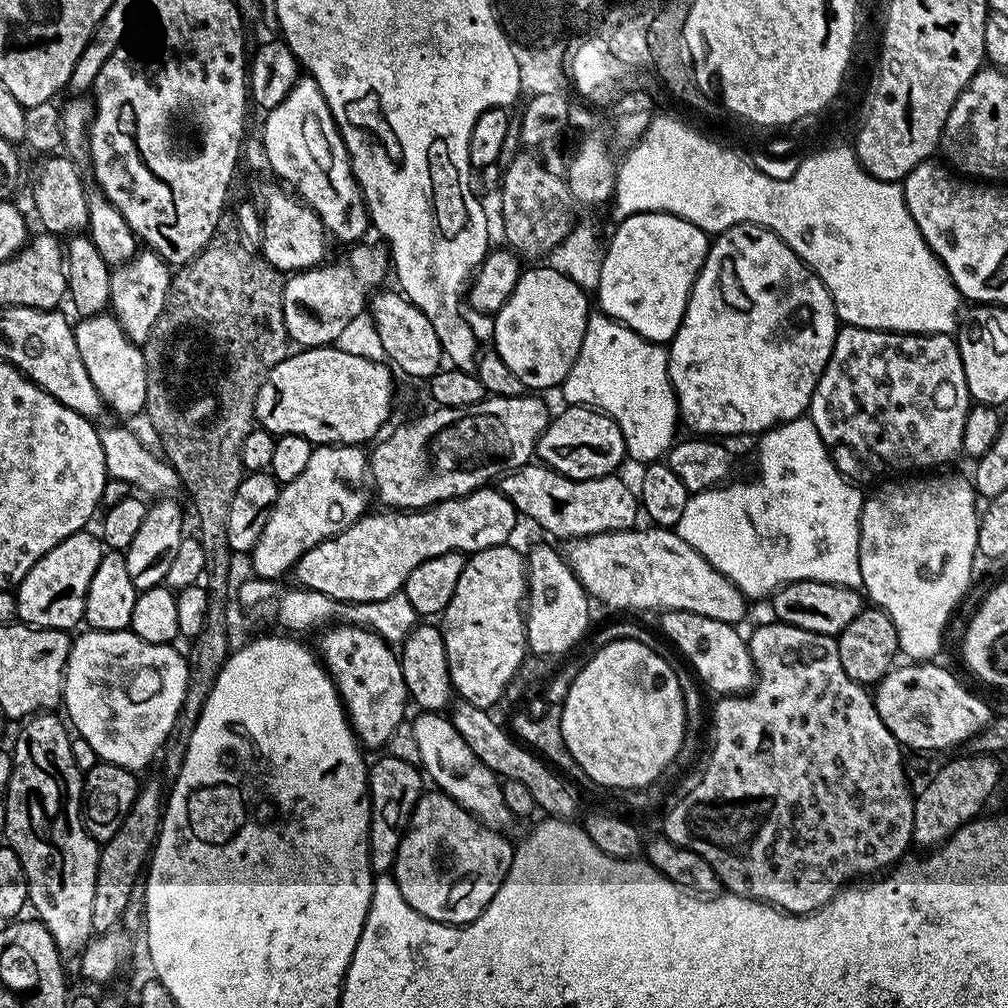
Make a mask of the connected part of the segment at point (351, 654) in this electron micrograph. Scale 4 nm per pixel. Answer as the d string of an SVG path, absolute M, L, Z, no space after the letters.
M336 622L325 627L320 634L319 659L336 683L336 692L344 703L356 739L365 749L382 747L399 730L404 711L410 708L399 655L393 645L386 643L376 632L359 628L356 624Z

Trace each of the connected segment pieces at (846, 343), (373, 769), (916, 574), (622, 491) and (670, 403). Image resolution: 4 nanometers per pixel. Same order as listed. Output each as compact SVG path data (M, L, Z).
M844 326L837 331L836 341L832 347L830 358L826 362L826 370L822 370L822 378L818 378L818 386L812 395L812 401L808 403L807 415L814 422L822 442L828 448L832 455L834 466L843 476L857 485L865 486L871 480L879 481L881 478L888 478L891 472L904 472L900 474L916 474L921 470L936 470L939 464L948 464L960 451L963 450L971 458L979 458L994 446L994 438L1000 436L1000 417L1001 409L996 406L972 406L968 412L970 397L968 387L966 386L966 370L962 366L960 357L960 348L957 346L955 339L948 334L921 334L919 332L889 332L882 329L857 328Z
M384 756L376 765L373 763L369 767L368 861L373 873L388 874L393 871L398 846L402 842L404 831L408 829L408 822L412 819L412 811L425 791L425 777L413 761L412 764L408 760L403 760L400 756Z
M948 472L945 476L936 476L940 474L924 474L919 478L904 478L901 484L888 484L892 482L884 482L879 485L873 496L869 495L864 501L864 509L860 515L860 569L862 570L862 588L873 605L877 608L883 608L884 613L892 619L898 634L898 642L900 643L900 652L905 657L911 658L916 662L928 662L933 659L932 656L940 648L940 639L944 636L944 627L948 624L948 619L952 616L952 611L956 608L956 603L964 596L964 591L968 588L968 583L972 580L972 559L977 559L978 549L978 530L980 529L980 516L978 508L976 512L976 500L978 501L978 493L974 487L973 481L968 480L964 476L955 476L954 473Z
M529 462L524 465L523 468L518 469L516 472L509 472L508 475L500 477L498 481L498 490L506 498L510 498L510 502L516 507L517 513L521 517L529 516L538 527L544 532L549 532L552 536L561 536L564 542L571 542L574 540L580 540L583 536L597 536L603 532L626 532L637 527L636 515L639 517L641 515L642 509L640 506L640 501L638 499L637 493L624 480L619 480L619 475L613 474L610 476L603 476L602 478L594 478L593 480L571 480L566 478L562 474L558 474L553 470L553 468L547 468L544 464L539 462Z
M599 310L593 311L588 317L584 341L578 350L578 358L570 374L566 374L562 391L564 391L565 405L591 406L614 418L614 422L618 422L622 430L624 450L629 457L638 455L640 448L667 450L677 439L676 420L678 424L681 419L680 405L677 403L676 392L668 377L667 347L642 338L634 330L612 320Z

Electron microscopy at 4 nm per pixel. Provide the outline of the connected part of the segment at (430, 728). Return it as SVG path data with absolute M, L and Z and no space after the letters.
M421 711L419 715L412 724L412 740L420 755L419 767L426 773L427 779L431 783L433 780L436 783L433 785L439 791L445 792L451 800L461 804L477 820L487 825L504 826L500 824L511 821L513 815L502 798L501 781L497 773L491 772L474 754L474 750L462 742L462 734L454 730L451 719L438 712Z

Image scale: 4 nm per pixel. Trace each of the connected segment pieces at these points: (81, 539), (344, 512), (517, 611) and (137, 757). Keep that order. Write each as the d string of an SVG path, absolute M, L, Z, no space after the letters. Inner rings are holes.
M88 530L75 532L66 538L54 550L50 550L22 578L15 589L16 614L21 624L33 628L58 628L72 630L84 618L86 606L86 590L90 590L90 578L94 578L94 570L98 570L98 562L102 562L106 548L99 535L88 533Z
M351 444L313 447L306 470L279 489L270 518L266 518L266 526L250 553L252 568L261 581L279 581L283 572L295 569L302 554L365 515L368 492L370 496L370 460L364 451Z
M511 543L471 553L464 561L454 598L443 610L446 662L459 699L479 708L495 709L510 678L526 655L526 560Z
M84 630L84 633L73 639L72 649L68 655L68 665L64 671L64 699L62 701L63 711L68 711L67 719L72 719L71 727L75 735L86 738L90 746L94 746L97 757L105 764L117 764L129 770L144 768L152 759L157 759L158 753L163 749L168 740L170 730L174 726L174 718L178 718L178 710L182 706L182 698L186 698L186 682L188 681L188 661L183 651L179 652L172 644L151 644L142 642L131 630L123 632L97 632L95 630Z

